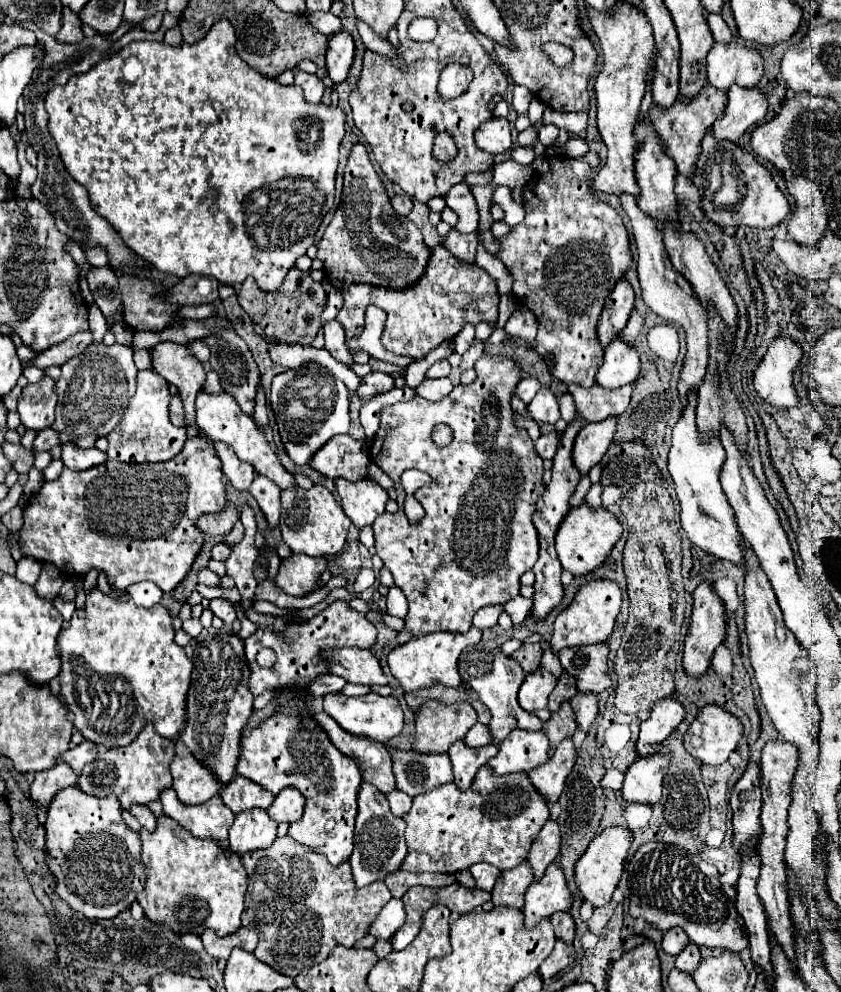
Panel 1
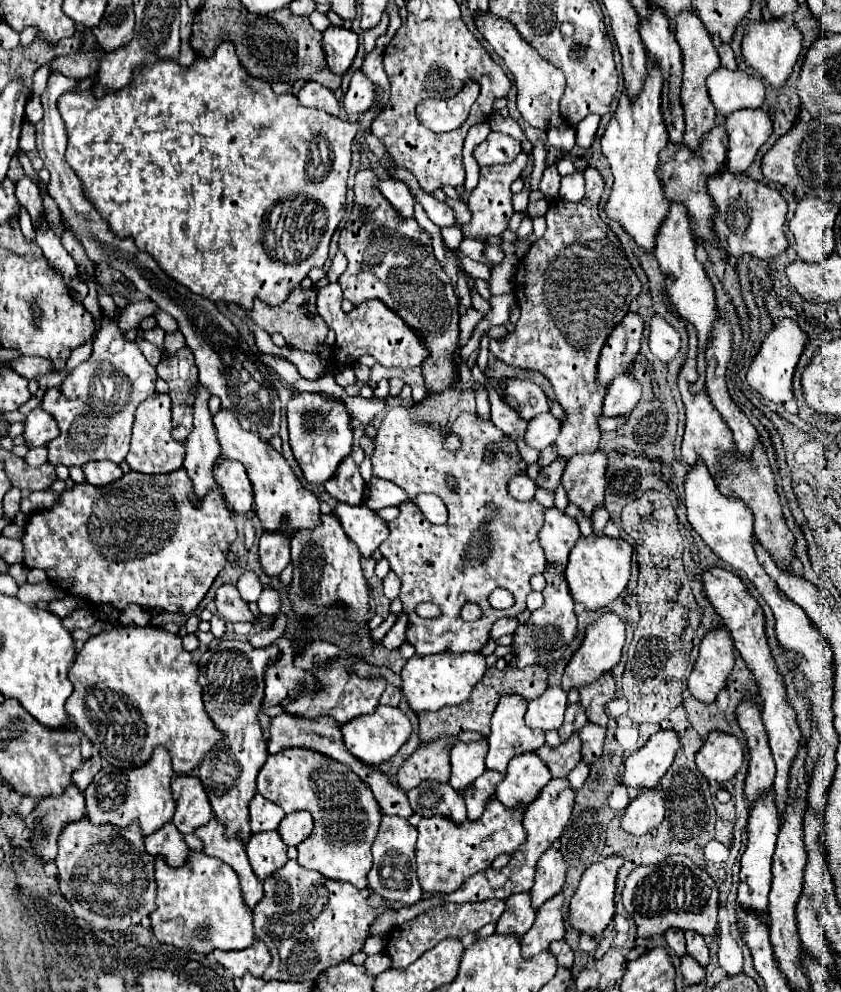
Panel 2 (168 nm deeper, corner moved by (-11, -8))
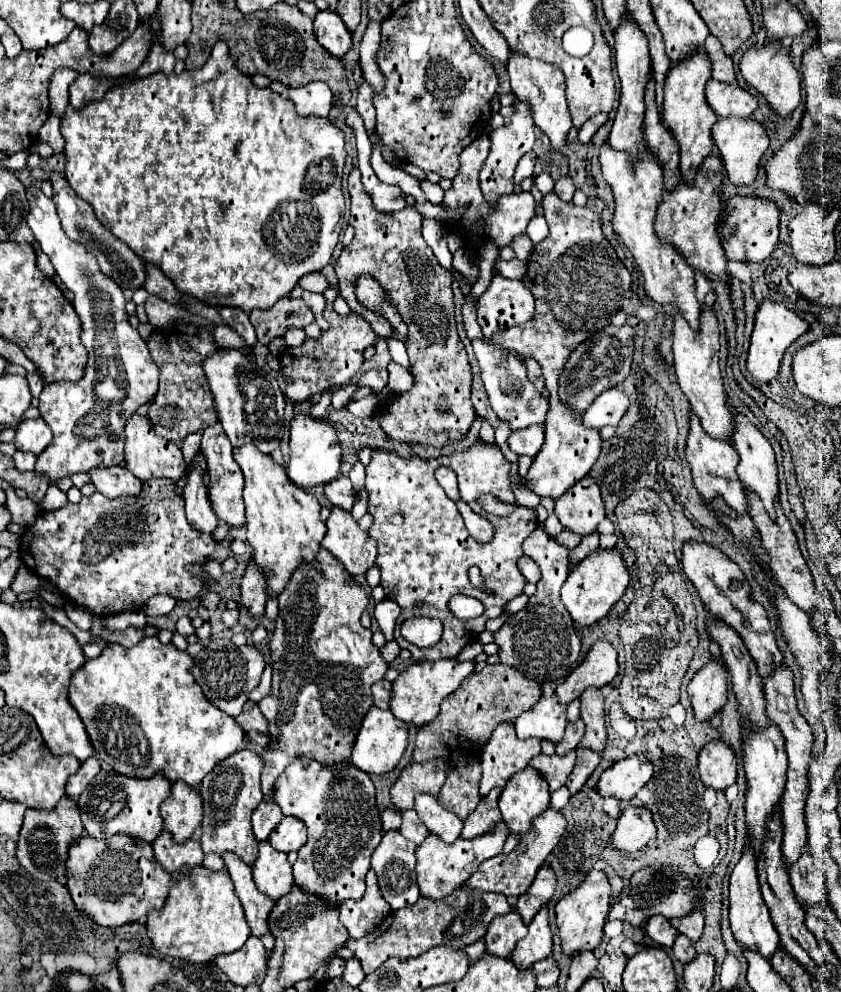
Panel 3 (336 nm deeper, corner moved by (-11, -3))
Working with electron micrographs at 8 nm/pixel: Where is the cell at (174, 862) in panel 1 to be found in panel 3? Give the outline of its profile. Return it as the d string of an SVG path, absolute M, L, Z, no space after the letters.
M195 866L189 874L173 872L171 876L179 882L179 888L171 890L175 898L147 914L147 934L155 950L189 962L209 962L219 954L239 950L247 942L251 932L227 868L209 870Z

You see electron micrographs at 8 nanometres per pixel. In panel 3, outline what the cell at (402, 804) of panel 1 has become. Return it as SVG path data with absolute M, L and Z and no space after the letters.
M405 810L403 812L403 824L401 824L401 834L409 838L415 844L421 844L427 836L427 826L419 820L419 814L415 810Z

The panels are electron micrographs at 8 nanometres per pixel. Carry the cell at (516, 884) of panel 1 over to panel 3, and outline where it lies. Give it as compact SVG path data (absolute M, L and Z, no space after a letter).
M515 910L493 918L489 924L489 930L485 934L487 952L495 956L509 956L515 948L515 944L527 934L527 924L523 922L521 914Z

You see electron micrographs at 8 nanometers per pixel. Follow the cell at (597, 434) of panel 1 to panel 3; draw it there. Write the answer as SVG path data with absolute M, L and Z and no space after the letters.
M585 476L581 482L573 484L565 494L557 498L555 512L567 530L573 530L581 536L595 532L597 524L605 518L597 482Z

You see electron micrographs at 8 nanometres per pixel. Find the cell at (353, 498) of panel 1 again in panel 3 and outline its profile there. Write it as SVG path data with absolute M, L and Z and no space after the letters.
M339 506L331 508L331 516L327 518L327 534L321 546L341 560L351 576L365 574L377 556L375 538L359 528L351 512Z

